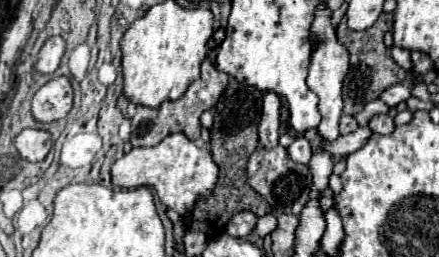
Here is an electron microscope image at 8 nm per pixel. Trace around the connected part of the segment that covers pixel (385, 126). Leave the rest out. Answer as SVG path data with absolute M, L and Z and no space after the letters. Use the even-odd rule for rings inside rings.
M374 115L368 123L368 127L374 131L374 133L380 133L380 135L388 135L394 131L394 121L390 115Z

